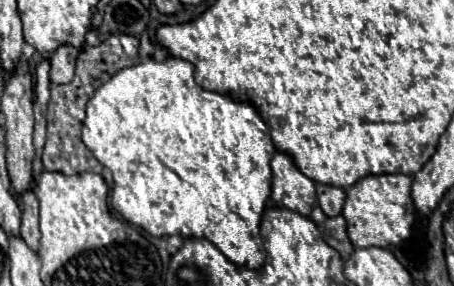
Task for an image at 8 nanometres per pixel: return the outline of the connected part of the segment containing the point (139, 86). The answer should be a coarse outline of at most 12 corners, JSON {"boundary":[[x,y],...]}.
{"boundary":[[183,59],[121,69],[81,140],[153,237],[261,269],[275,147]]}

